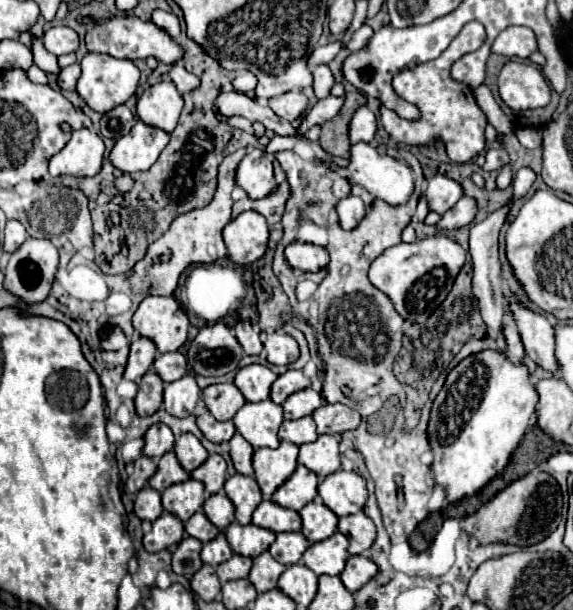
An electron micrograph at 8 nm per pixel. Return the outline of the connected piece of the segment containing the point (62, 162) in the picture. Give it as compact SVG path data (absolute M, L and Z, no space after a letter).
M89 128L75 130L65 148L49 160L51 176L95 176L101 170L103 140Z

